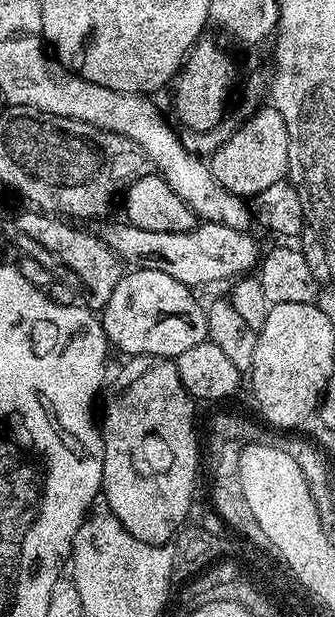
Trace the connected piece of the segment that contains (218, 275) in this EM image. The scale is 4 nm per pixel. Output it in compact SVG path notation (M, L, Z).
M125 220L109 222L107 221L105 223L107 226L100 230L100 237L127 267L159 269L165 275L172 276L173 279L191 288L206 286L209 282L222 282L225 278L237 279L239 276L253 271L260 262L260 249L258 250L257 244L254 243L253 233L228 228L226 224L219 222L202 222L196 224L188 232L144 232L144 228L131 226Z

